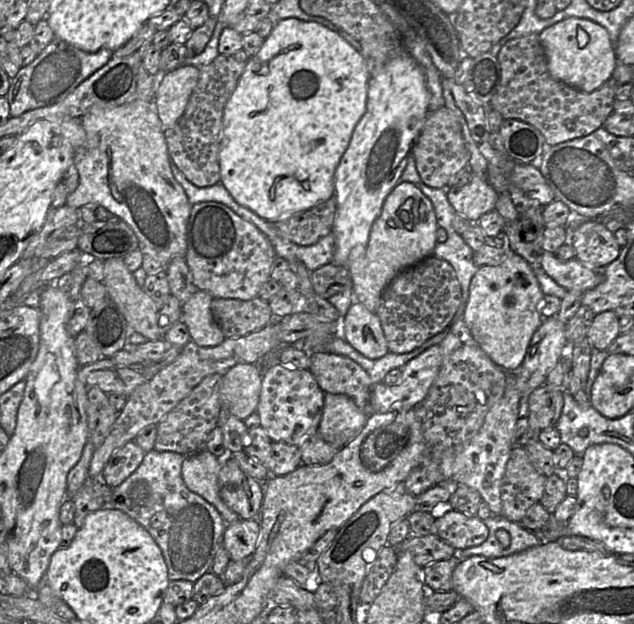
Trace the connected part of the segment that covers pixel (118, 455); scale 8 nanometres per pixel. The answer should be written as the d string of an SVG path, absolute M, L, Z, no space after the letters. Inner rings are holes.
M134 440L120 447L102 471L104 482L111 488L120 485L140 466L145 454Z

